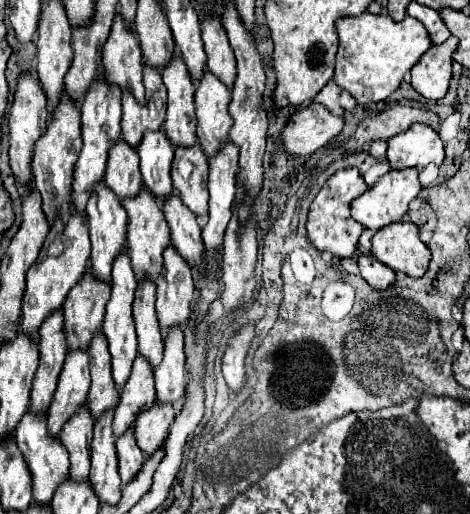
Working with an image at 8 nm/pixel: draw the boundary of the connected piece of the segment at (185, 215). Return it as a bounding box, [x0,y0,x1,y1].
[162,194,204,270]

